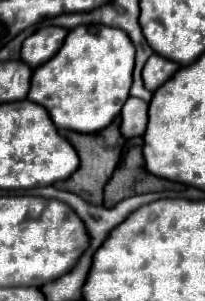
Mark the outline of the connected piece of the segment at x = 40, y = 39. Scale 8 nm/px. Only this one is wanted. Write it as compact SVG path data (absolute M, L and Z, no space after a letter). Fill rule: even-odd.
M59 26L39 28L35 34L31 34L23 42L23 48L21 48L23 62L29 64L31 68L37 68L39 64L47 62L49 58L53 58L57 54L65 36L67 36L67 30L59 28Z

